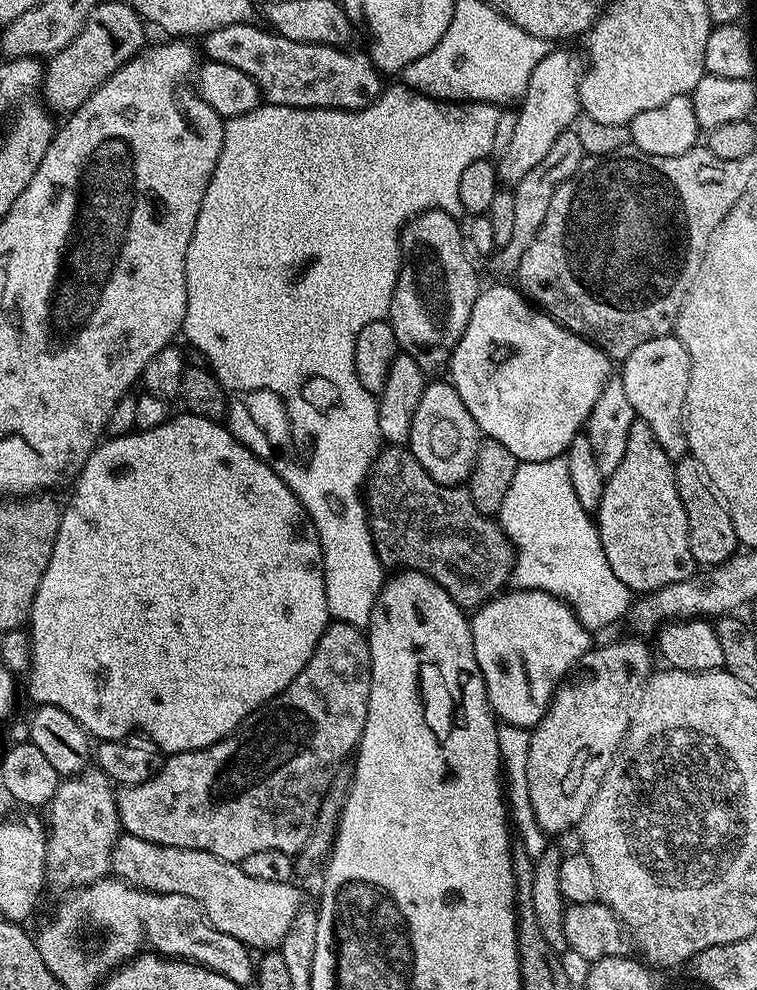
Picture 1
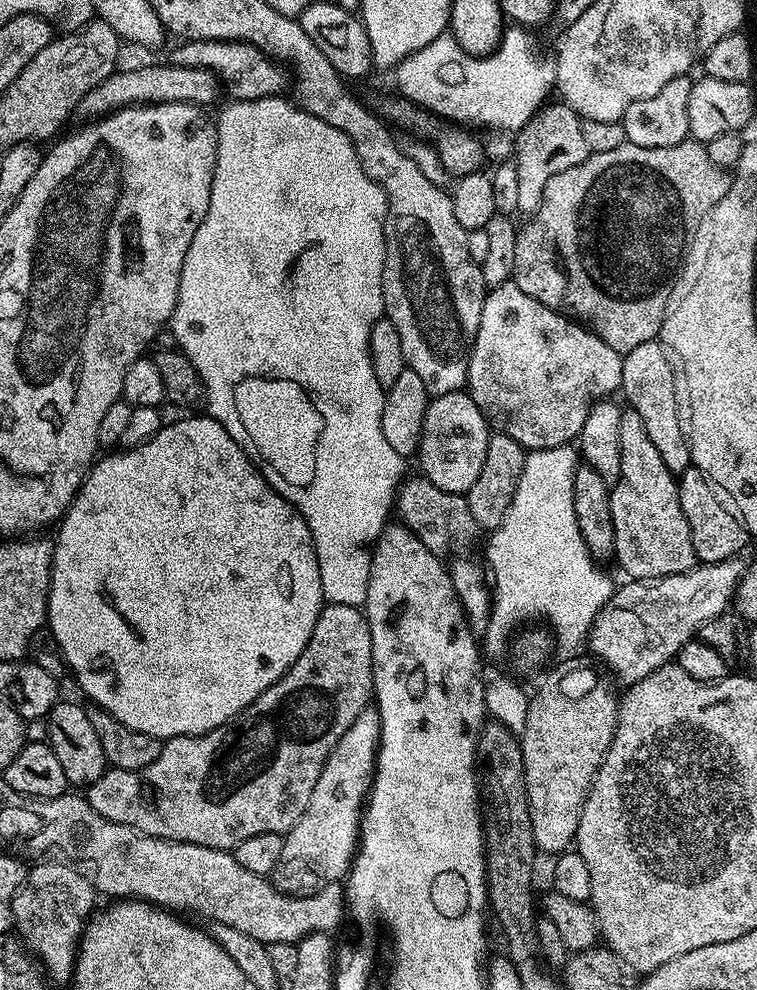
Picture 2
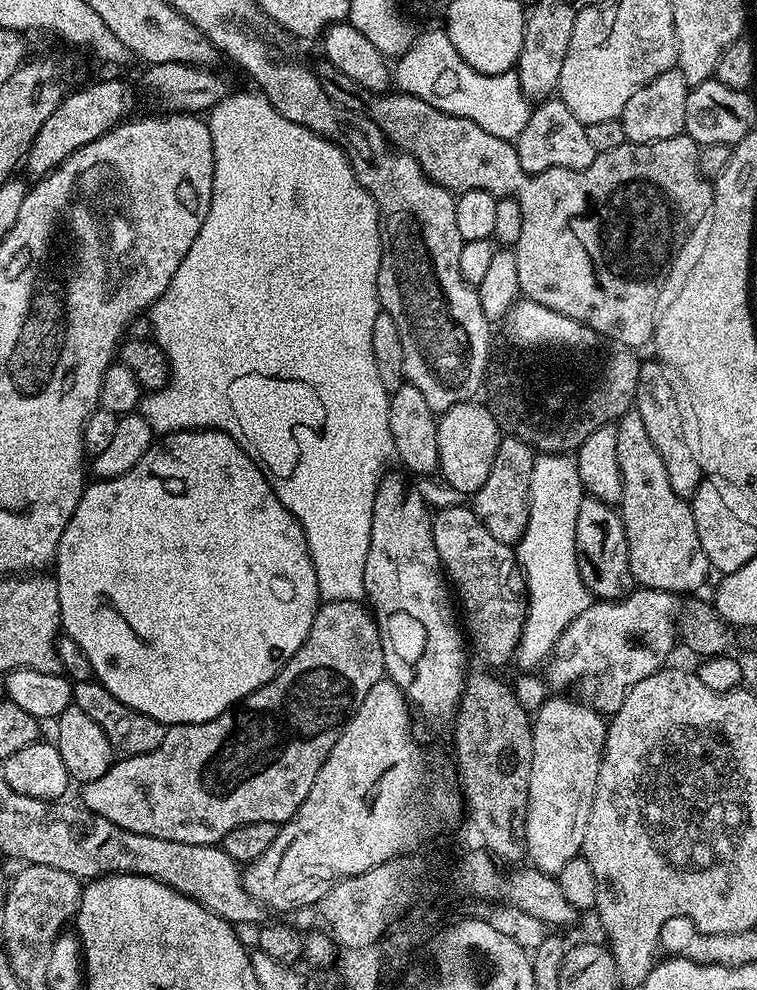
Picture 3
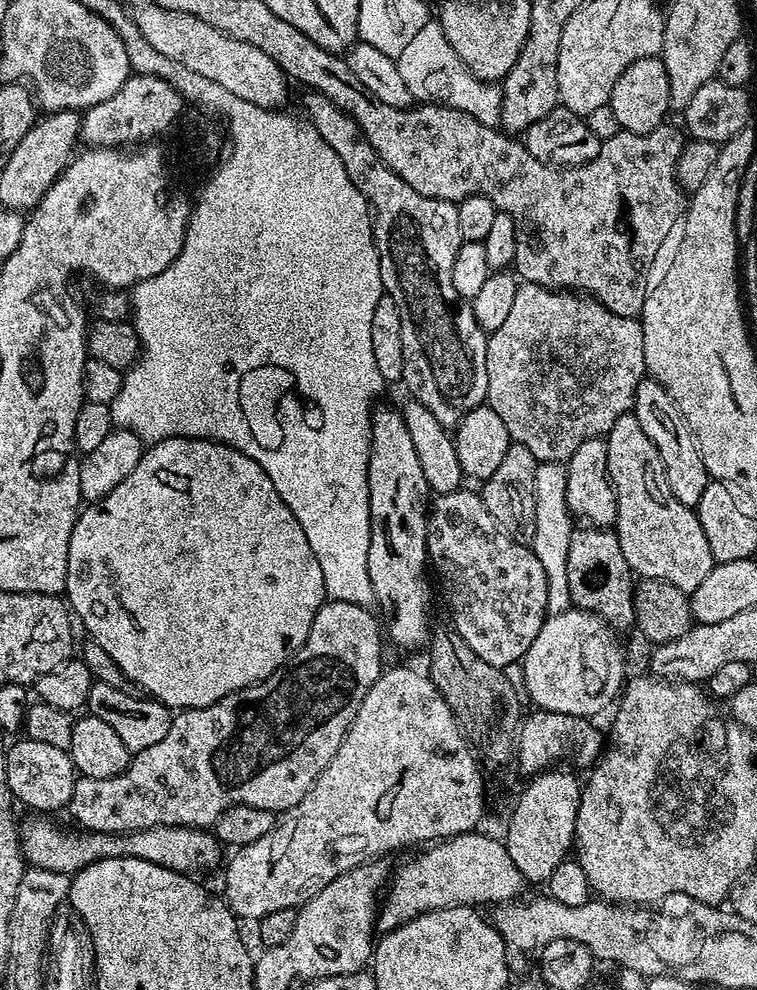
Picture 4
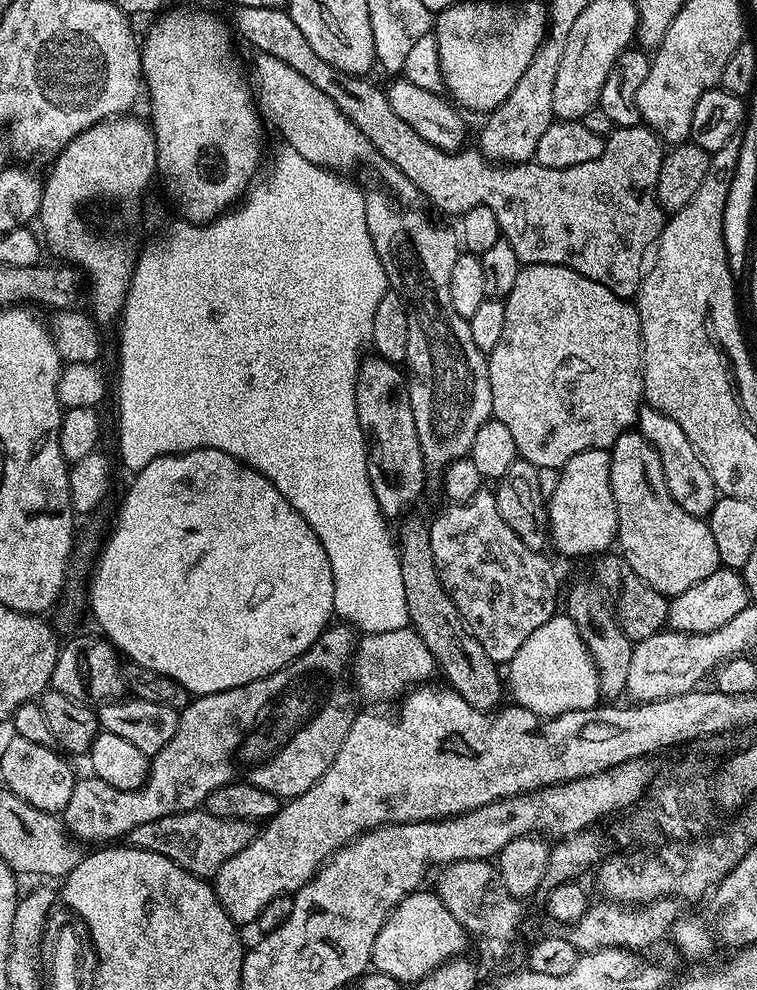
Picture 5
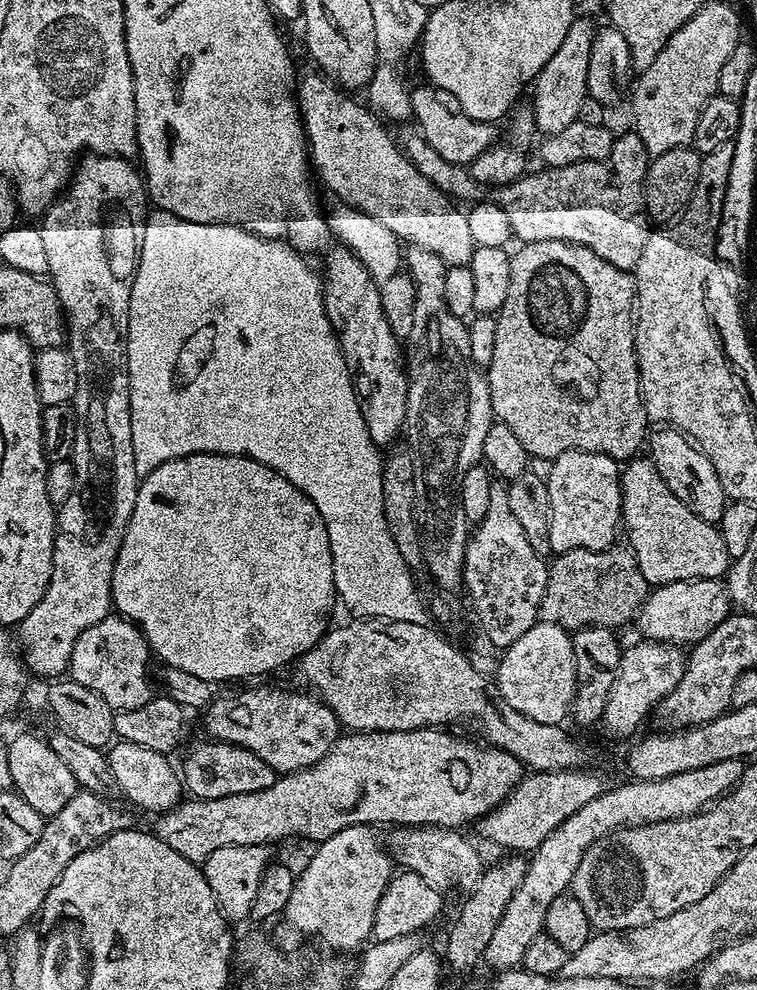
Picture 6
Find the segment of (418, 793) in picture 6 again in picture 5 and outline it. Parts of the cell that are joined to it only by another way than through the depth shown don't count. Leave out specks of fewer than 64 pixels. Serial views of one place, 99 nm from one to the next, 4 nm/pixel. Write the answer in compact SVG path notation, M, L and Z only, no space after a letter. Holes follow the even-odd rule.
M206 810L195 812L179 812L164 818L154 818L154 822L142 822L142 826L134 826L126 837L127 843L134 848L150 850L162 854L201 878L215 877L216 872L238 850L242 850L251 842L254 828L249 821L231 820L210 814Z

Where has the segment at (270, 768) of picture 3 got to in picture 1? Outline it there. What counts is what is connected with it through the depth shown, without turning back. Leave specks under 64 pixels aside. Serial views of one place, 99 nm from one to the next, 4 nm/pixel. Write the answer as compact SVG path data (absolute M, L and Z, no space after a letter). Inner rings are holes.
M329 623L328 629L322 634L322 638L318 638L316 652L310 658L310 662L306 662L306 666L300 671L298 678L294 678L294 682L290 682L290 686L286 686L286 690L282 690L267 704L262 705L256 712L250 713L232 735L226 737L225 740L214 742L202 750L171 753L161 763L158 774L154 774L154 778L150 778L141 784L121 787L116 792L116 805L120 815L121 829L127 835L137 836L146 842L154 842L162 846L174 846L180 849L198 849L232 863L241 862L247 855L254 854L257 850L281 850L283 853L290 853L293 856L302 852L312 833L315 832L316 819L320 816L320 804L325 796L329 795L331 788L328 787L331 786L332 779L336 776L336 767L347 756L349 759L355 753L362 738L362 730L366 726L366 714L368 713L371 673L372 663L370 662L367 635L361 629L349 624Z

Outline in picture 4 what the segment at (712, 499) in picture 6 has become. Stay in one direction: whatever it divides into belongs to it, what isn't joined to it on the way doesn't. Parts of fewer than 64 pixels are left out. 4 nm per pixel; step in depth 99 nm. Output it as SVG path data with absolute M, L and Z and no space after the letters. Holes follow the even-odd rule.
M646 378L638 386L632 412L638 418L646 438L654 442L658 458L662 458L666 482L670 482L670 494L674 494L674 498L678 498L682 506L695 509L696 503L706 491L710 477L700 457L700 449L692 439L676 404L672 401L672 396L658 381Z

